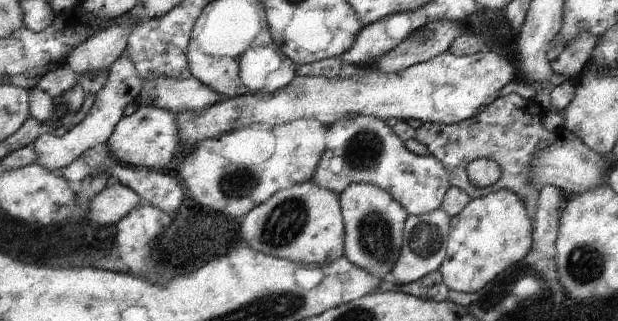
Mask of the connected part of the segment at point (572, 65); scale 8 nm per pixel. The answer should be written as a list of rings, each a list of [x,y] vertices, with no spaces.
[[[580,33],[570,43],[566,43],[560,55],[550,62],[552,71],[566,77],[569,81],[576,80],[590,59],[590,53],[595,45],[598,45],[595,36],[590,33]]]

